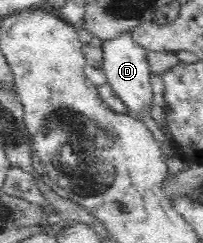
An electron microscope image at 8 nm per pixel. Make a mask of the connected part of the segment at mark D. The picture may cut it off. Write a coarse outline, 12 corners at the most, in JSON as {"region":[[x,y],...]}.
{"region":[[130,34],[103,42],[103,71],[126,113],[153,118],[146,51]]}

